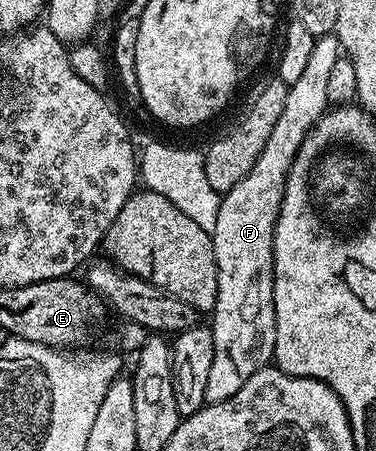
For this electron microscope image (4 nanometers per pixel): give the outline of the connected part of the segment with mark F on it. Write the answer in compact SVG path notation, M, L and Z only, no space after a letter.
M334 34L320 35L315 40L313 53L309 53L309 65L301 72L297 81L290 83L285 97L285 105L281 109L281 117L277 125L273 125L273 133L269 133L269 141L265 141L265 149L261 157L253 165L253 169L233 189L229 189L219 200L217 209L217 225L210 231L213 241L213 253L217 261L217 301L214 311L209 315L209 326L213 333L213 366L209 369L209 381L205 385L205 404L220 403L253 373L268 366L275 358L275 342L277 341L277 321L275 320L275 302L273 301L273 285L275 284L275 258L273 257L273 233L277 225L277 217L281 209L281 201L287 184L287 174L295 160L295 154L301 149L305 137L311 132L311 126L328 110L329 72L341 58L339 40Z

